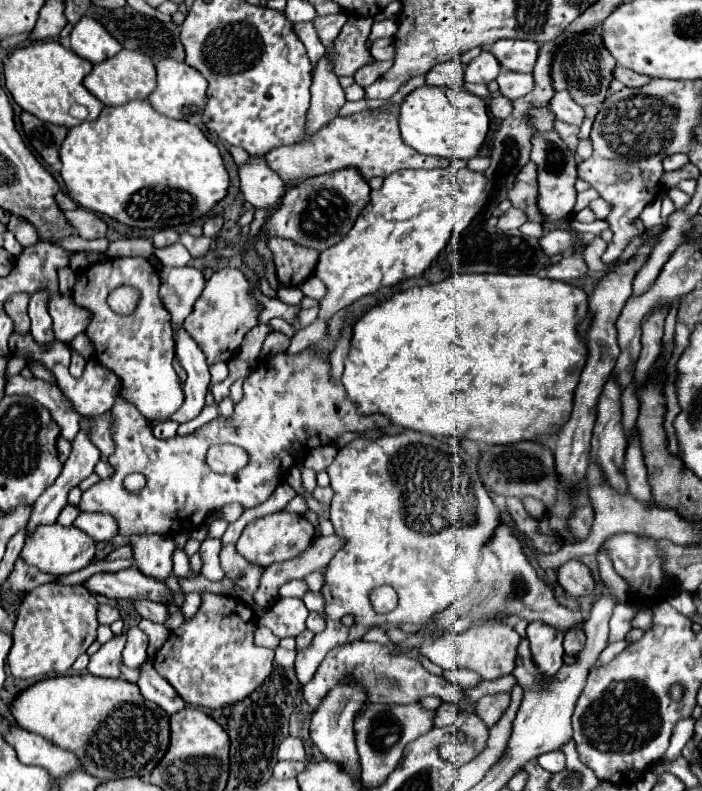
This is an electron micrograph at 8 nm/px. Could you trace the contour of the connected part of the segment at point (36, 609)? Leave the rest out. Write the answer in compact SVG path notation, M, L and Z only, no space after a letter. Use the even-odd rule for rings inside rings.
M42 584L34 588L18 608L14 626L14 646L8 654L10 670L16 678L46 678L66 674L74 660L96 640L98 602L82 586Z

